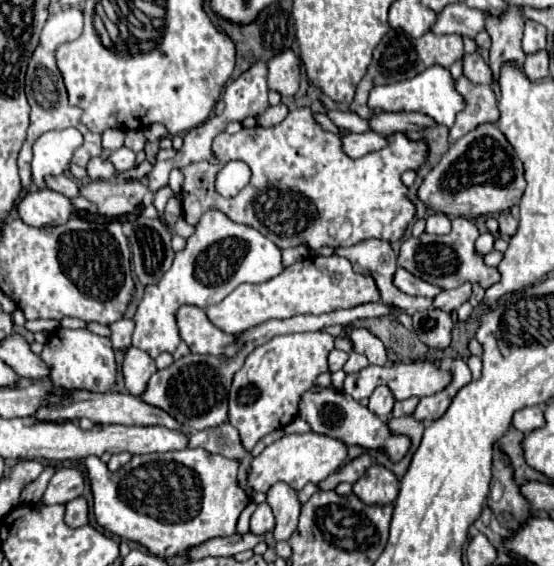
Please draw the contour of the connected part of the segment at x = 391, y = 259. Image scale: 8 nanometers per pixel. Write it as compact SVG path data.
M369 238L359 244L353 244L349 248L337 248L335 254L347 258L357 274L371 276L375 280L375 286L377 286L383 302L389 302L393 306L401 306L403 312L407 312L407 314L413 314L421 308L433 308L427 302L423 302L421 298L401 294L391 284L393 270L397 268L397 256L395 256L389 242Z

